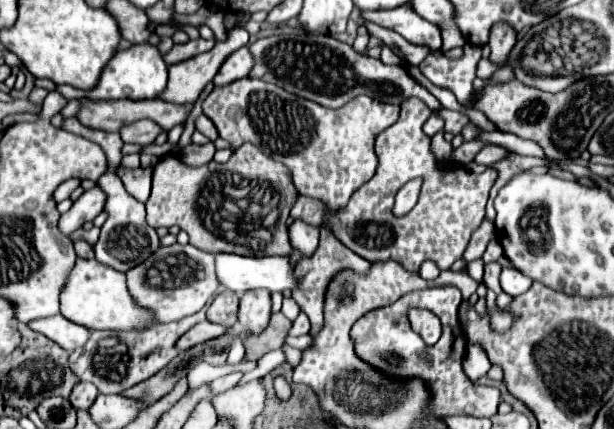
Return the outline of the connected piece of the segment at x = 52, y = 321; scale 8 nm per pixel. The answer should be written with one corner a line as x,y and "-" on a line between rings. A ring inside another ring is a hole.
62,314
32,320
32,322
28,322
28,328
34,330
34,332
44,334
46,338
54,340
58,346
62,346
68,352
74,352
76,348
84,346
88,336
90,336
90,330
66,320

